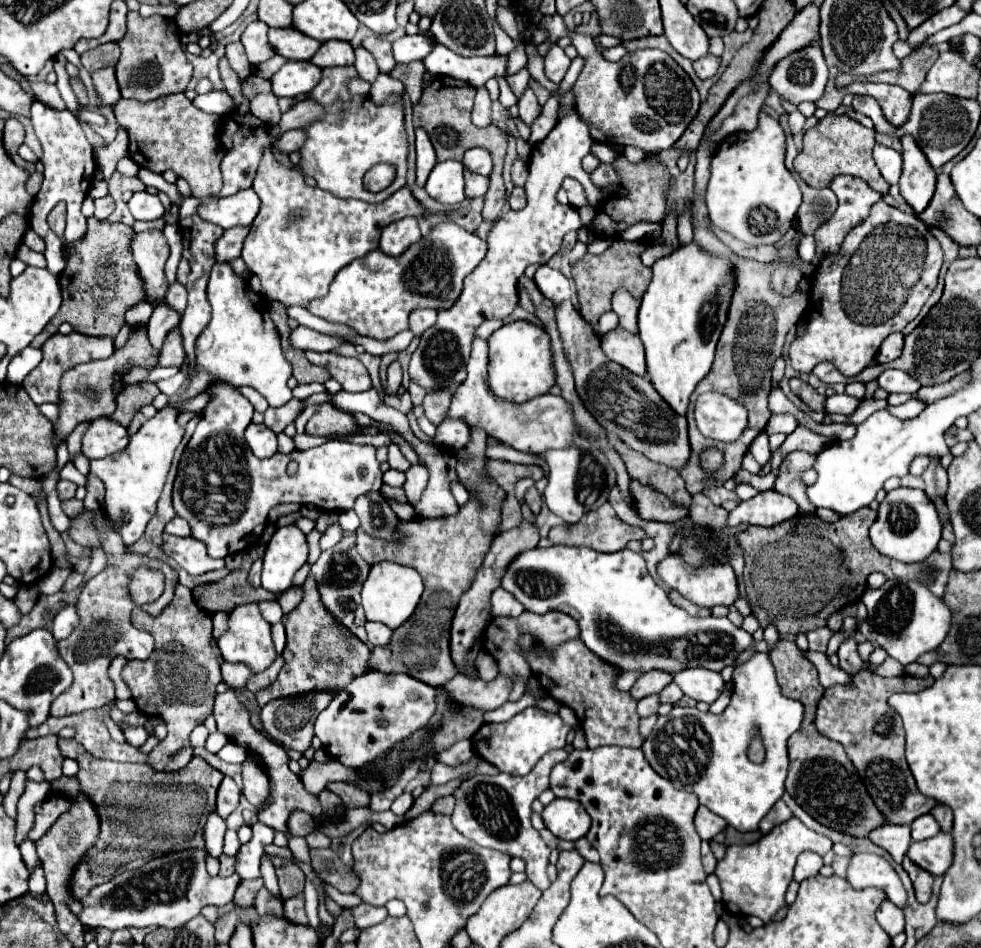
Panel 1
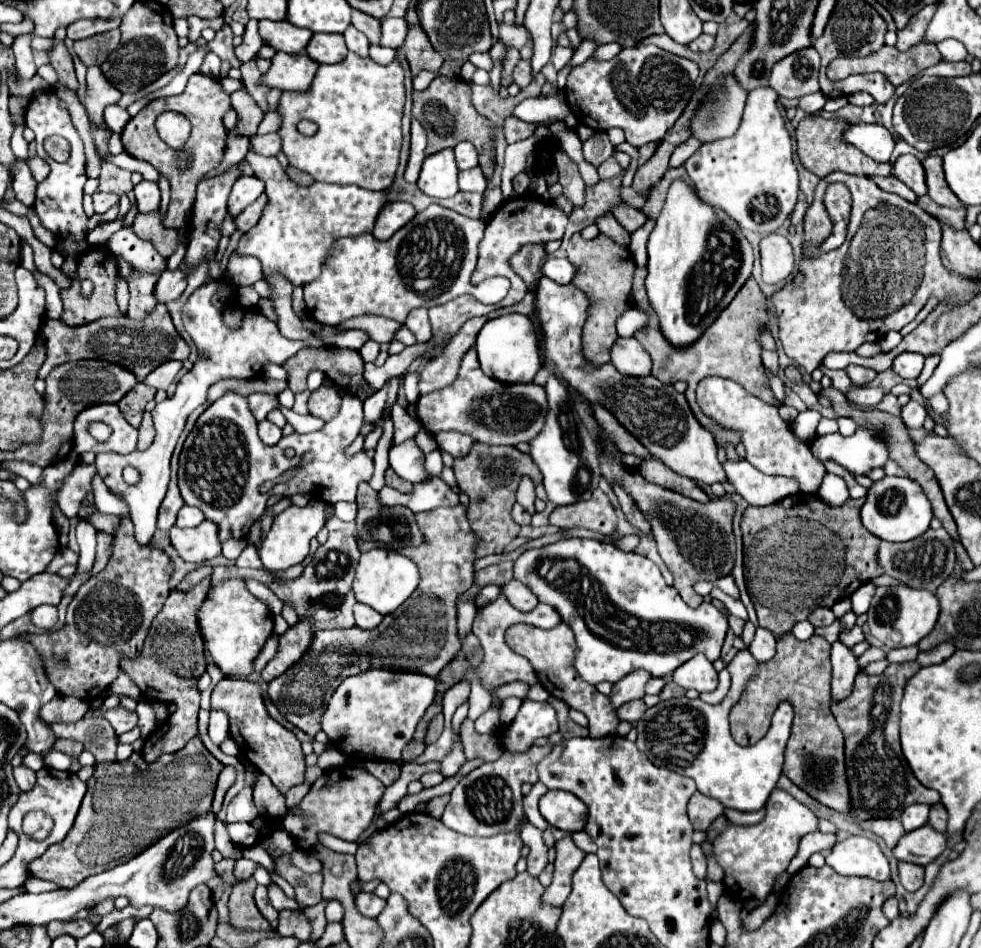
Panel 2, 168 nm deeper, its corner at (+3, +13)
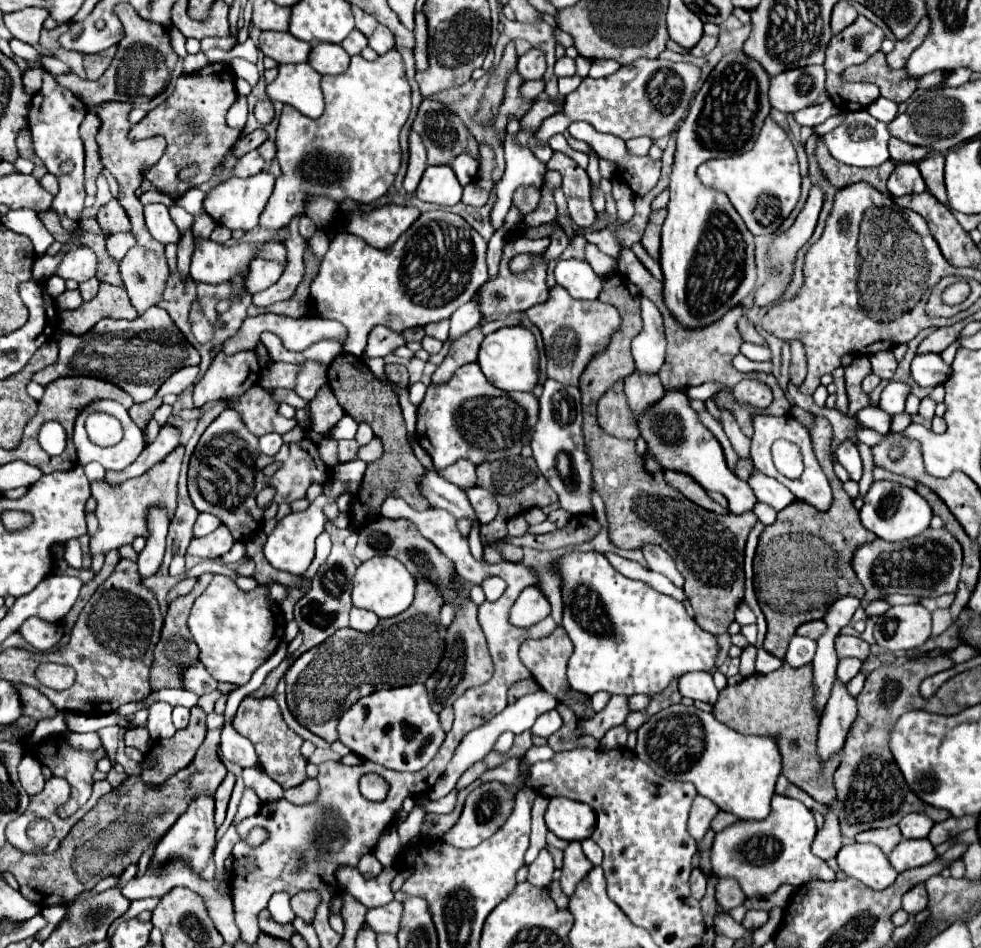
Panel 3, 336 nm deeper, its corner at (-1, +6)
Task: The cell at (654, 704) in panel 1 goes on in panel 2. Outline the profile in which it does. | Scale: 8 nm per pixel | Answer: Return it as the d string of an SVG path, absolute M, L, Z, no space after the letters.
M634 699L634 701L628 701L624 703L620 709L618 709L618 717L624 719L624 721L630 721L630 723L636 723L642 715L644 715L644 701L642 699Z

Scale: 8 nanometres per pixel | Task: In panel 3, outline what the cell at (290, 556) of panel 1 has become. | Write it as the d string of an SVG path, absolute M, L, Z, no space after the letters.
M318 496L312 500L308 510L292 512L286 518L282 518L280 522L276 522L276 528L268 534L268 542L264 546L264 556L274 568L290 572L294 576L300 576L310 566L310 562L314 558L314 542L322 534L324 524L326 524L326 516L322 514L322 506L326 506L328 502L330 502L330 498Z

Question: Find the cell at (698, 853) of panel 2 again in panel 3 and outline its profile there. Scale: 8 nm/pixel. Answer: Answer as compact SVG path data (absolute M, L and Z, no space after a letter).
M694 868L694 870L692 870L690 890L692 890L692 896L694 896L696 900L702 900L704 892L706 892L706 878L704 878L704 874L702 874L700 868Z

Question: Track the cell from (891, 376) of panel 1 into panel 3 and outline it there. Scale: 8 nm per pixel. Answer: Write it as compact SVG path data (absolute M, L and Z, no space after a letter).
M918 354L912 362L912 378L920 386L938 386L950 378L950 366L940 354Z

